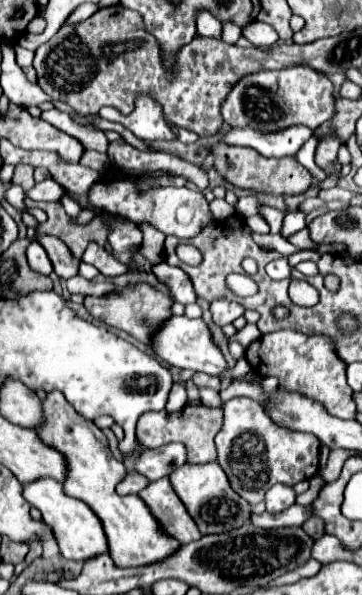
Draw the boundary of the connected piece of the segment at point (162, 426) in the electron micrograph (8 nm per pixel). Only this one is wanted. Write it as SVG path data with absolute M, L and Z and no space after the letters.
M184 407L176 413L166 411L148 411L140 417L136 439L144 449L156 449L166 443L182 443L188 453L188 463L208 463L216 459L214 437L222 427L222 409L208 409L208 407Z

